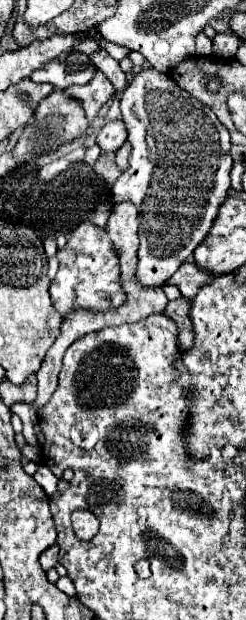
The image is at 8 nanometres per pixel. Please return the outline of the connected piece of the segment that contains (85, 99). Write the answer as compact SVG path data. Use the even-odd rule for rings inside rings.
M96 71L96 75L92 77L92 81L88 81L86 85L82 87L68 87L66 89L72 97L80 99L82 105L84 105L84 111L86 111L86 117L88 121L92 123L98 109L110 99L110 95L114 93L114 87L110 87L110 81L108 77L102 73L102 71Z

